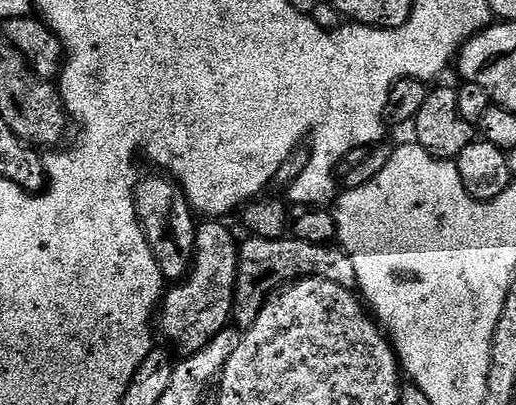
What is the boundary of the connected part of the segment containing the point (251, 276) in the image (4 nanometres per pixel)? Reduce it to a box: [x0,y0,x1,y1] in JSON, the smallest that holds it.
[234,236,357,330]

